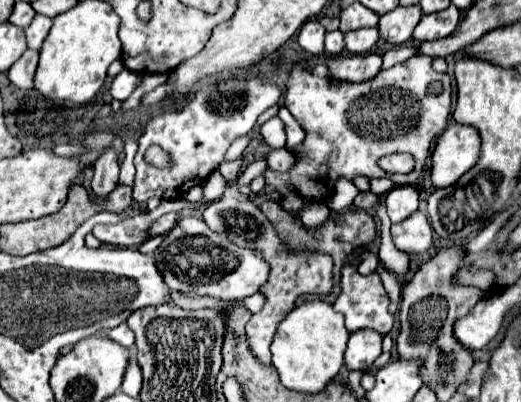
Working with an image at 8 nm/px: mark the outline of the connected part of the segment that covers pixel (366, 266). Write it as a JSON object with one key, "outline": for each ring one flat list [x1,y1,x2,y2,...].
{"outline":[[365,250,365,254,361,256,361,264,359,264,359,272,361,274,369,274,369,272,373,272,373,270,377,270,377,266,381,264,381,260,377,258,377,254,375,252,371,252,371,250]]}

